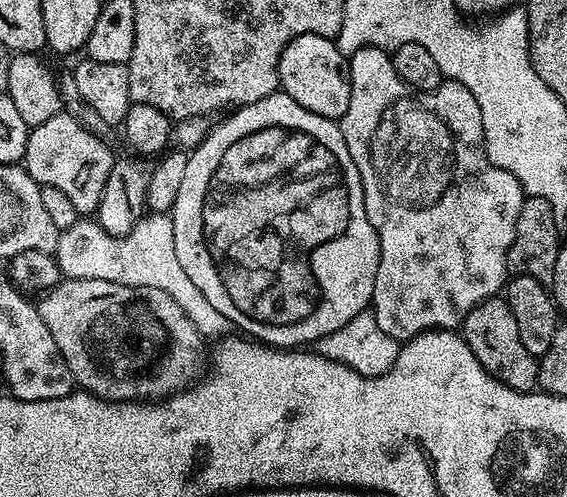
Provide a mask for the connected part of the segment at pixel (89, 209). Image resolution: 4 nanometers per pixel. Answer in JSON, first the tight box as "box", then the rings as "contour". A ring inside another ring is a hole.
{"box":[23,112,115,215],"contour":[[[68,112],[56,114],[51,120],[43,120],[43,124],[30,129],[23,159],[25,171],[38,186],[59,188],[59,192],[65,193],[71,204],[75,204],[78,215],[96,215],[115,161],[115,155],[104,141],[102,135],[93,134],[75,115]]]}

